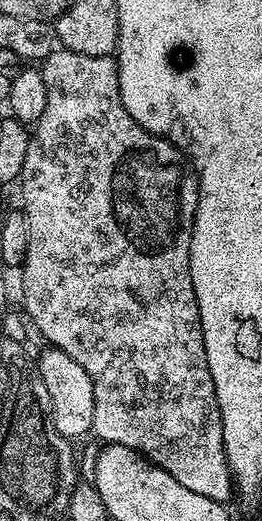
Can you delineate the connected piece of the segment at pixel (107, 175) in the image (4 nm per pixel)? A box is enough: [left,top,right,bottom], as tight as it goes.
[20,49,236,504]

